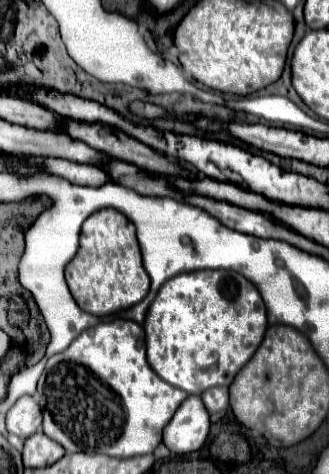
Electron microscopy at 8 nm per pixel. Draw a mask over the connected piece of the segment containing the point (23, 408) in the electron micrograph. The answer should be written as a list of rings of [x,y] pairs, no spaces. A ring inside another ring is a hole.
[[[22,396],[20,400],[16,400],[16,404],[6,414],[8,432],[16,434],[22,440],[26,440],[34,432],[38,432],[40,424],[42,424],[40,406],[36,404],[36,400],[32,396]]]

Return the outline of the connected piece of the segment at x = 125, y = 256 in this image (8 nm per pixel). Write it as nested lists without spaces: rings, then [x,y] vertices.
[[[104,208],[86,218],[80,232],[80,248],[66,266],[66,282],[78,306],[94,316],[126,310],[148,294],[150,278],[142,266],[134,224],[122,212]]]

